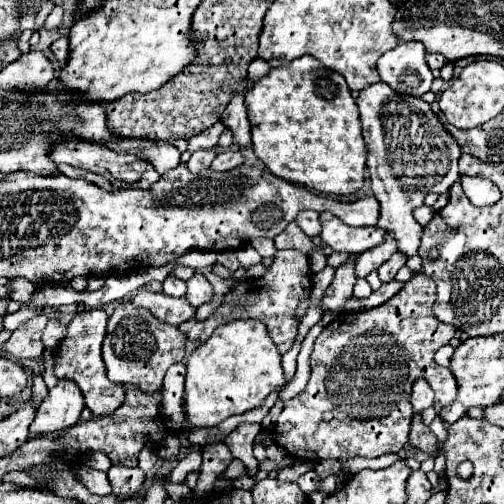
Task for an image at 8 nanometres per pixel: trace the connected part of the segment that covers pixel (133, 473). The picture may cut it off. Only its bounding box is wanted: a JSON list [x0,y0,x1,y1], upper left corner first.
[109,466,145,496]

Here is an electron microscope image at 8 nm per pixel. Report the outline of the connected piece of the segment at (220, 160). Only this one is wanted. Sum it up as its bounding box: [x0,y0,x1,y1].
[211,148,245,172]

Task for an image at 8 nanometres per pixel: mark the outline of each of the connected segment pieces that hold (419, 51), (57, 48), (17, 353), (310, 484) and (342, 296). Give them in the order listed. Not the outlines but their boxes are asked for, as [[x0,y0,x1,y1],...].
[[377,42,433,96],[51,38,69,66],[5,314,47,360],[296,470,319,495],[321,256,355,312]]

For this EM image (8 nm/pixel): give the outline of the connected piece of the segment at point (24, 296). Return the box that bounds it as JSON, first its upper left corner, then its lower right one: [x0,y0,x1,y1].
[9,278,35,304]

